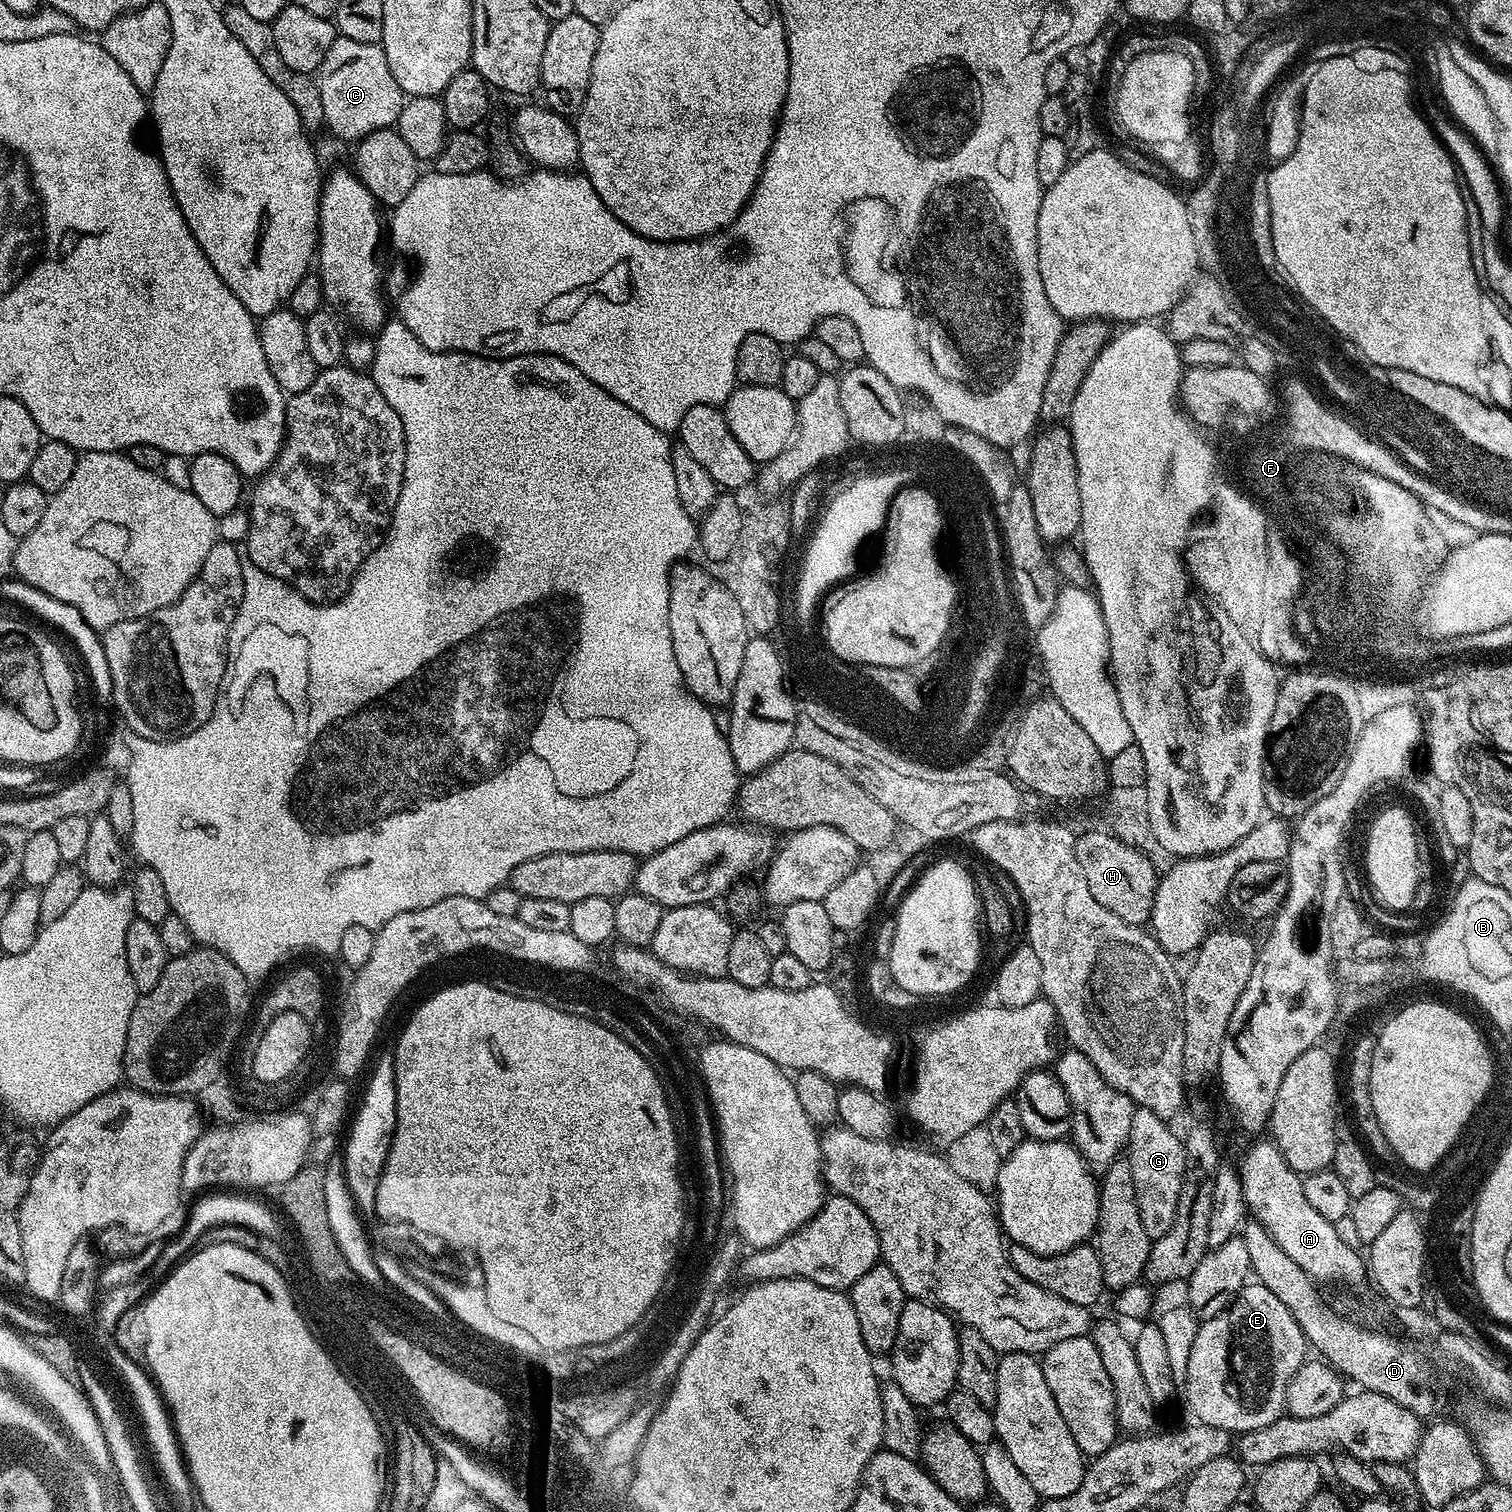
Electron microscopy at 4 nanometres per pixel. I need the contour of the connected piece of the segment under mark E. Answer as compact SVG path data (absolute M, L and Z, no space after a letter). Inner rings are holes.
M1249 1282L1227 1308L1200 1324L1182 1381L1184 1400L1199 1423L1218 1426L1233 1434L1256 1432L1285 1415L1286 1386L1290 1386L1290 1378L1304 1365L1308 1351L1308 1342L1294 1314L1290 1314L1266 1286Z

